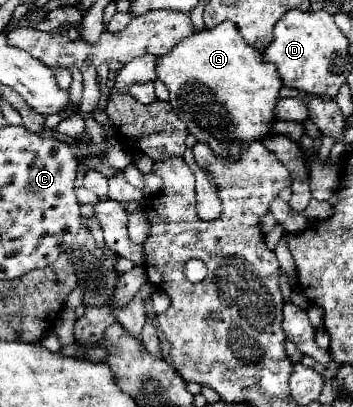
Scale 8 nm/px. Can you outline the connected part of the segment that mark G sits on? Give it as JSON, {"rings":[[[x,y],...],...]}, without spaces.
{"rings":[[[229,21],[185,37],[171,53],[159,57],[157,77],[167,85],[169,103],[179,119],[185,121],[189,135],[193,135],[199,143],[207,143],[217,157],[225,157],[227,153],[223,153],[223,149],[229,149],[231,143],[263,141],[277,135],[271,131],[271,125],[277,121],[275,105],[279,103],[279,89],[283,87],[283,81],[277,75],[277,67],[265,63],[261,53],[247,45],[237,33],[237,27]]]}

